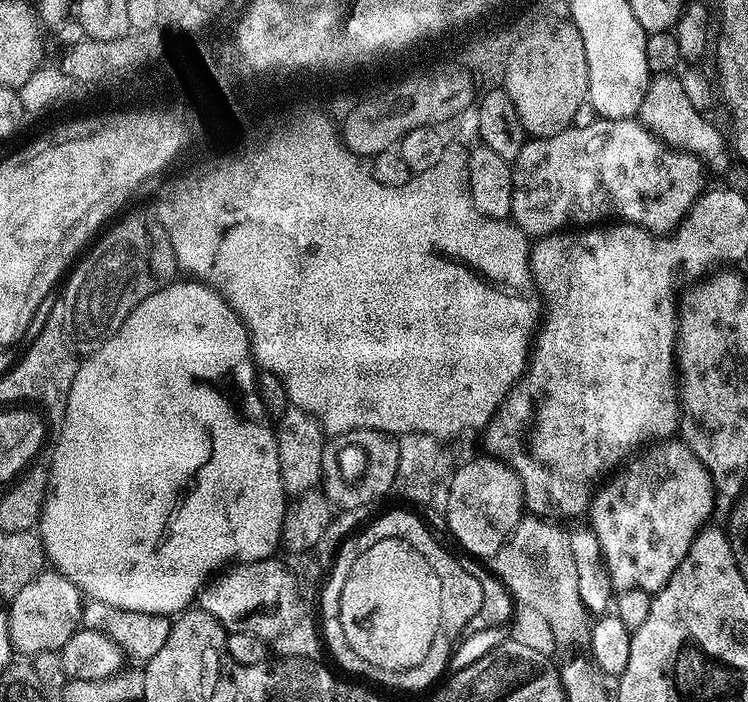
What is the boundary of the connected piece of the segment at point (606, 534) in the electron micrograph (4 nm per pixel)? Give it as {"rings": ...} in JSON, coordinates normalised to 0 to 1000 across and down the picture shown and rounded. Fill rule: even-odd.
{"rings":[[[900,624],[886,630],[878,630],[862,637],[854,647],[846,648],[817,682],[803,688],[797,705],[791,711],[791,722],[789,725],[789,736],[791,735],[789,749],[798,766],[801,766],[802,776],[806,781],[807,803],[811,805],[813,815],[818,819],[820,839],[857,838],[858,840],[876,846],[882,842],[885,835],[890,835],[890,829],[896,829],[901,812],[906,812],[912,795],[917,795],[917,783],[922,783],[930,759],[948,745],[947,734],[951,732],[952,722],[956,721],[957,712],[960,714],[960,702],[952,692],[952,682],[944,670],[944,664],[939,664],[939,658],[933,658],[933,652],[922,642],[913,625]]]}

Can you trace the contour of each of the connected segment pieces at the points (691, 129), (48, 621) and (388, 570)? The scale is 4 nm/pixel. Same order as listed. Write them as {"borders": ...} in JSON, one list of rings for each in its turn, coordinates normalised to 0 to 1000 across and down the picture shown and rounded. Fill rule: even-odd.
{"borders":[[[[877,105],[870,110],[866,127],[864,128],[864,140],[858,140],[858,151],[853,161],[853,170],[862,182],[868,182],[881,199],[889,205],[897,207],[898,211],[910,211],[914,217],[929,217],[945,235],[957,245],[968,245],[973,239],[973,217],[976,222],[976,211],[968,207],[968,194],[947,172],[948,167],[943,161],[928,157],[922,140],[917,134],[917,128],[912,128],[912,117],[908,107],[904,105]]],[[[60,812],[51,816],[31,840],[24,840],[24,846],[15,850],[13,860],[16,863],[12,863],[9,873],[16,922],[23,930],[33,929],[33,936],[41,937],[53,929],[80,929],[88,920],[95,906],[110,895],[115,855],[106,833],[94,823],[76,812]]],[[[535,769],[500,772],[500,778],[473,801],[463,835],[457,835],[455,890],[463,897],[463,915],[473,920],[473,932],[489,937],[495,949],[528,957],[559,949],[564,937],[570,937],[580,903],[586,903],[586,880],[591,880],[591,829],[586,829],[586,818],[575,812],[570,795]]]]}

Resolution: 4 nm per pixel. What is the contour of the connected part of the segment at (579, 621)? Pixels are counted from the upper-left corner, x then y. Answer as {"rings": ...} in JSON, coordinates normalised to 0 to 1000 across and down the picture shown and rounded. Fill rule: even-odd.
{"rings":[[[710,732],[697,739],[682,766],[656,793],[655,809],[682,840],[691,862],[718,866],[723,882],[735,886],[745,915],[770,912],[783,895],[783,868],[773,846],[773,811],[762,789],[762,766],[747,745]]]}

